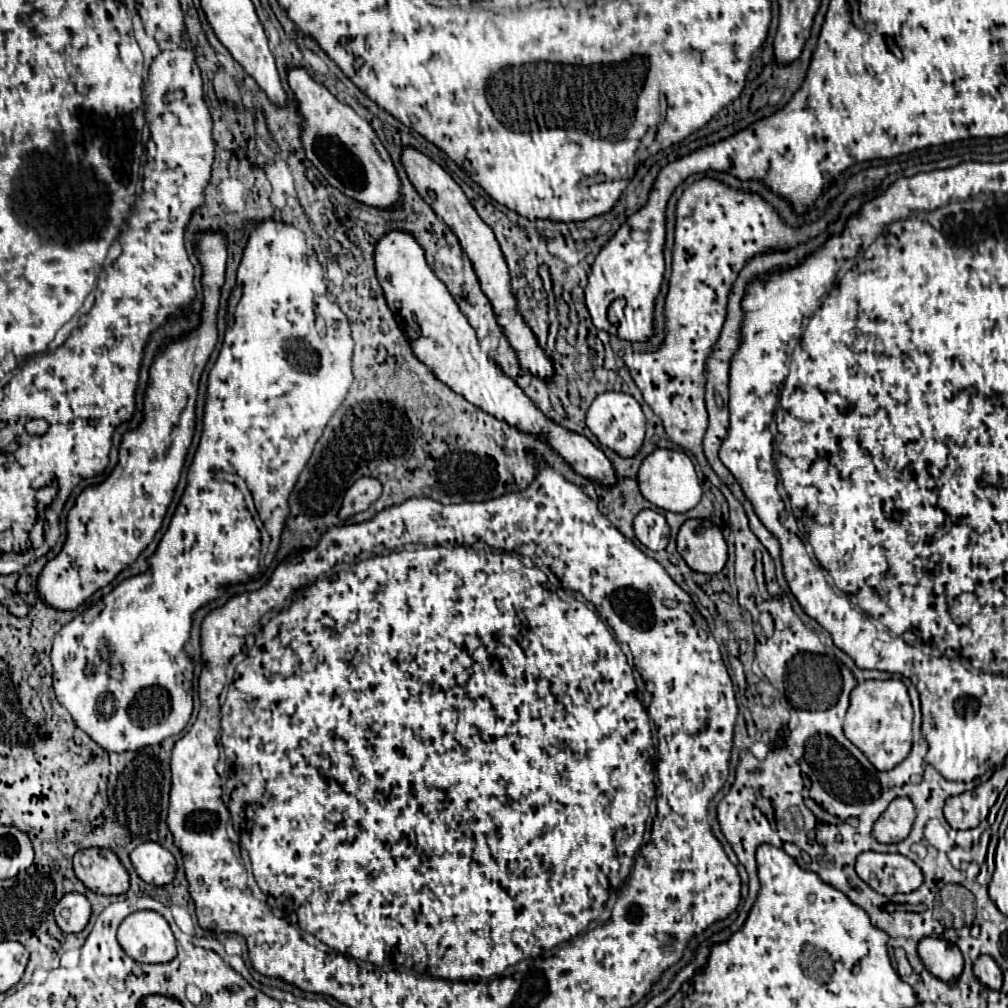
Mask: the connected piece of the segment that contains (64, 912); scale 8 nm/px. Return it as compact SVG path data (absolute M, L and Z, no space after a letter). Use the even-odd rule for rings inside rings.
M66 894L54 908L56 924L64 932L82 932L90 920L92 906L84 894Z

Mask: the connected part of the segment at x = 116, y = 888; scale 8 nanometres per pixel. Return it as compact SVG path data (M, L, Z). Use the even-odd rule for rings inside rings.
M110 848L78 850L74 872L96 894L124 894L128 890L128 872Z

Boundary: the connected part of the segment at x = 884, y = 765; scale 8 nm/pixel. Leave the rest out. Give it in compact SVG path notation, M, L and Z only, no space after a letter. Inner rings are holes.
M866 680L850 694L850 708L844 718L846 738L864 752L876 770L892 770L912 748L912 704L902 680Z

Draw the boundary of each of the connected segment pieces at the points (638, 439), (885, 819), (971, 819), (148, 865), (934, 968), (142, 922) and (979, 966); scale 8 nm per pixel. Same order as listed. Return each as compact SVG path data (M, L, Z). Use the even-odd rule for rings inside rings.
M604 392L596 396L586 414L586 426L598 438L598 442L610 450L614 450L622 458L632 458L640 452L644 434L646 434L646 418L640 404L626 392Z
M896 798L876 820L872 834L878 842L886 844L900 842L910 834L914 818L916 818L914 804L908 798Z
M964 792L948 798L944 806L944 816L954 830L976 828L980 822L980 810L974 792Z
M144 842L130 852L130 860L138 876L146 884L164 886L176 876L176 860L168 848L158 842Z
M922 938L918 944L918 954L930 974L944 982L954 982L962 970L962 952L956 944L942 938Z
M138 910L124 918L118 942L136 962L170 962L176 956L176 940L168 922L154 910Z
M980 956L974 962L974 976L992 990L998 990L1002 986L1002 970L990 956Z

